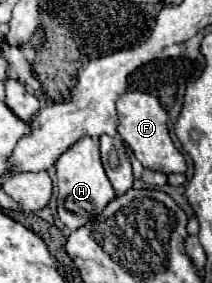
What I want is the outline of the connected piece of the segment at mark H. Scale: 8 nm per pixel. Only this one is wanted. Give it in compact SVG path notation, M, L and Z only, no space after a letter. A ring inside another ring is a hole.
M82 138L78 144L68 148L56 162L58 174L58 218L68 232L82 228L86 222L94 220L106 206L116 198L116 192L102 168L98 142L92 138Z

